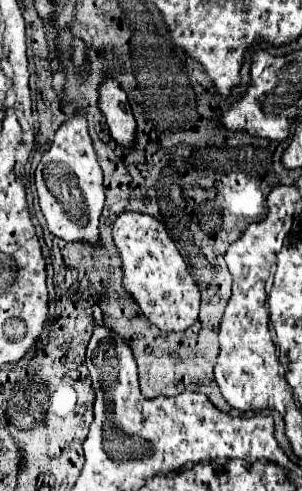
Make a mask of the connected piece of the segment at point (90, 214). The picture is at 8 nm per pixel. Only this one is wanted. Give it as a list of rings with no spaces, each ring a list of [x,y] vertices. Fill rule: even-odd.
[[[82,110],[74,114],[56,130],[50,150],[42,156],[36,172],[36,190],[42,214],[54,236],[62,240],[98,240],[98,220],[104,208],[102,170],[96,160],[96,150],[88,134],[88,118]]]

